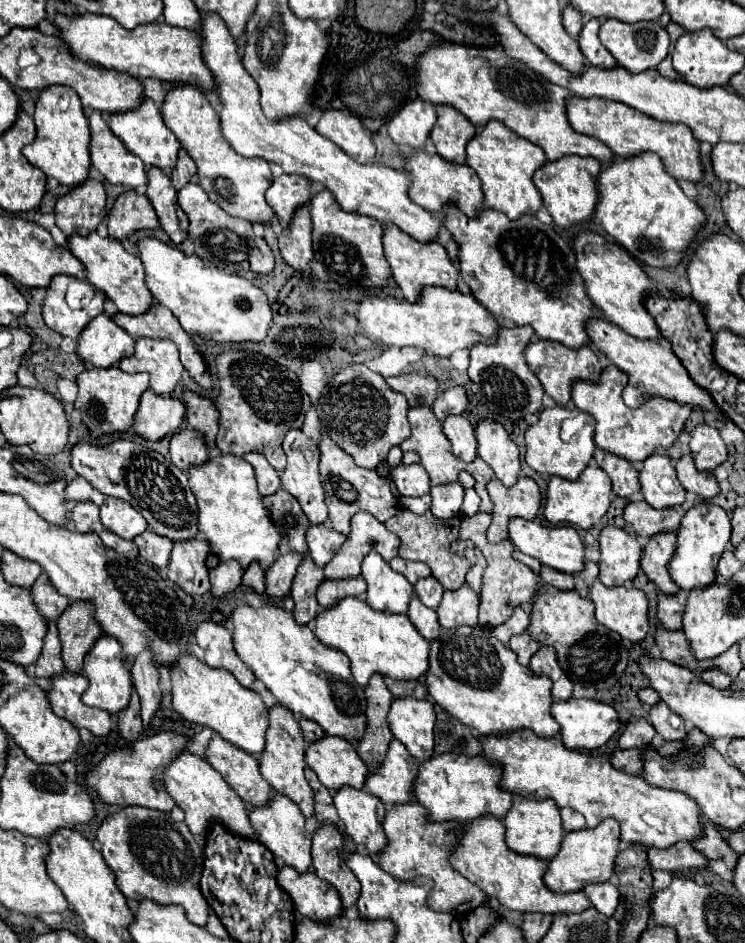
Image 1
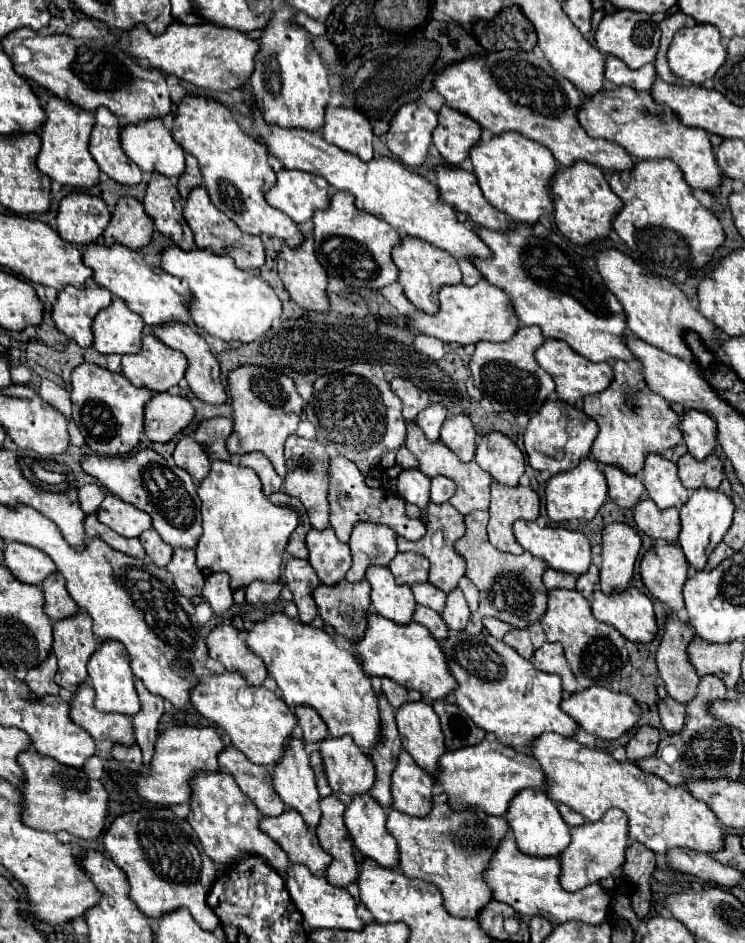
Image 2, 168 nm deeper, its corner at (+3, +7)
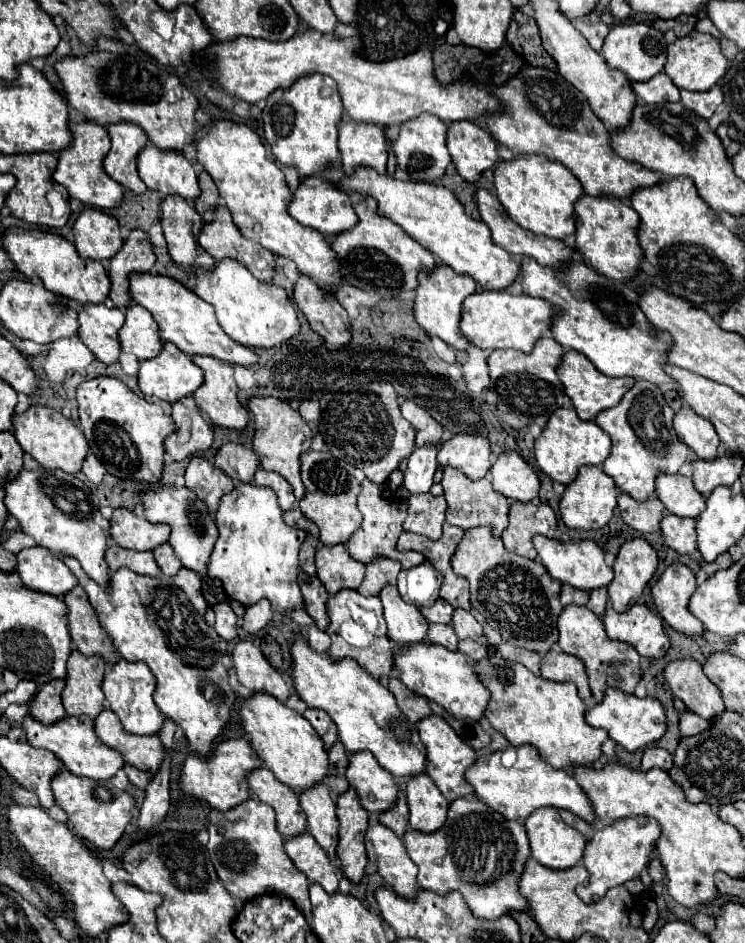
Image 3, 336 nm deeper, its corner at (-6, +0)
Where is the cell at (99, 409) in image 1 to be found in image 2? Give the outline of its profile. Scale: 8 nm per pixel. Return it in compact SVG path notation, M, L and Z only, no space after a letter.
M81 364L71 372L73 422L85 436L87 446L99 456L123 456L137 448L143 432L143 410L151 396L151 390L137 388L125 376L97 364Z

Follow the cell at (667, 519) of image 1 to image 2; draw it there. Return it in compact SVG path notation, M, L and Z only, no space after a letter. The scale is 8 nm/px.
M641 500L635 510L635 524L651 538L655 540L665 540L669 544L677 544L681 522L679 522L679 510L677 508L667 508L659 510L657 504L651 500Z

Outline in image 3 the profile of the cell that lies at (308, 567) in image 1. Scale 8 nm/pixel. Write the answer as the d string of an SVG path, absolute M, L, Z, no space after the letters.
M306 573L298 575L298 585L300 585L302 595L304 595L304 609L314 619L318 629L326 631L328 629L326 601L328 601L330 593L326 591L326 587L322 587L322 581L318 577L312 577L312 575L306 575Z

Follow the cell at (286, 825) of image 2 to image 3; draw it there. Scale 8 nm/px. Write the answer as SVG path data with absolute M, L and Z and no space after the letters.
M304 831L286 839L284 851L312 883L322 885L328 893L338 891L342 869L334 861L330 861L326 851L320 849L320 845L314 841L310 833Z

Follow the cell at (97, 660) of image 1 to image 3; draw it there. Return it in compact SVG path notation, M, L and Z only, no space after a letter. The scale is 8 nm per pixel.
M120 659L112 667L108 667L104 681L102 681L102 689L104 689L104 695L106 695L110 709L118 715L122 727L130 733L136 733L136 735L154 735L164 721L162 711L156 707L156 703L152 699L154 687L156 687L154 675L144 661L130 663L126 659Z

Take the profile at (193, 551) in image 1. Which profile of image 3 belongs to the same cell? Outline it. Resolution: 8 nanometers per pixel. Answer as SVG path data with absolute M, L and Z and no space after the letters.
M182 567L174 577L174 585L178 585L190 597L190 603L194 605L194 609L198 609L198 613L206 611L208 603L202 595L202 577L196 571Z

